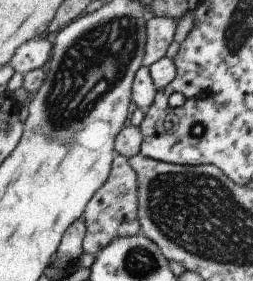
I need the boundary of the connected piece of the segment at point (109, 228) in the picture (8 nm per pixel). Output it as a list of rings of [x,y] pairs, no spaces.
[[[117,152],[110,163],[110,172],[105,183],[93,193],[80,215],[86,227],[82,239],[82,251],[95,255],[105,244],[117,236],[132,236],[139,233],[137,219],[136,173],[128,164],[128,159]]]

